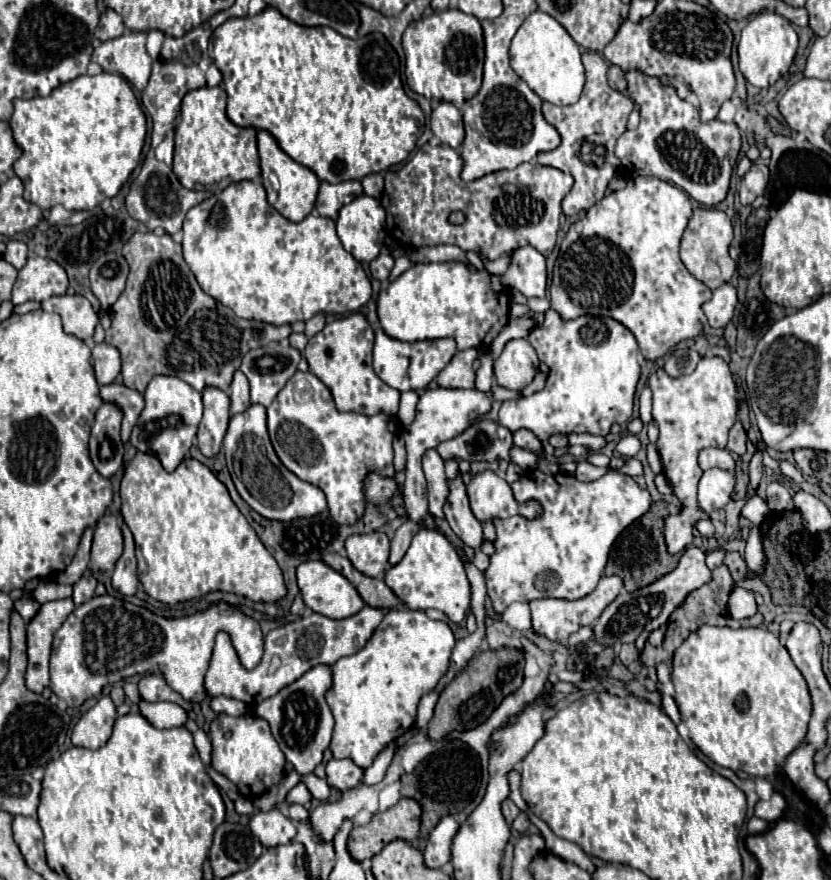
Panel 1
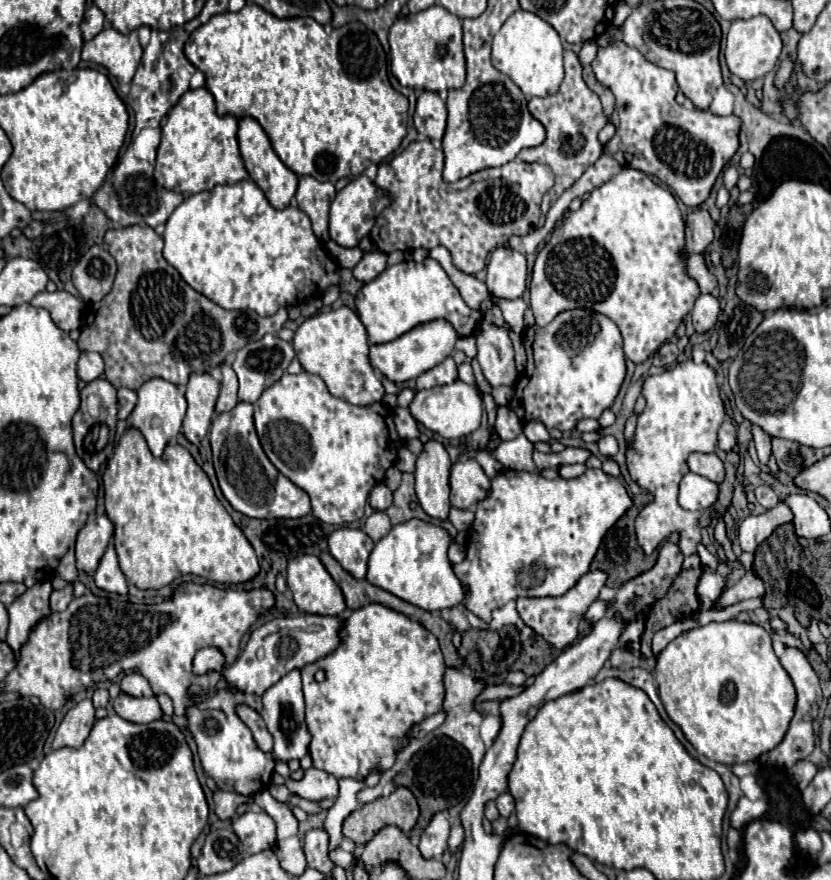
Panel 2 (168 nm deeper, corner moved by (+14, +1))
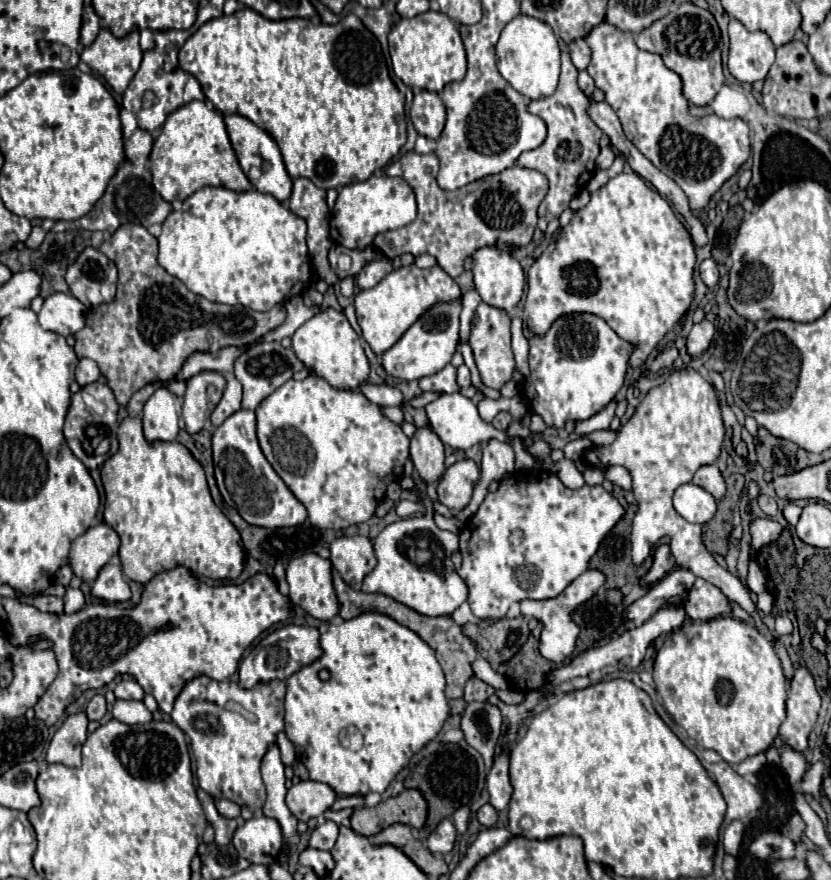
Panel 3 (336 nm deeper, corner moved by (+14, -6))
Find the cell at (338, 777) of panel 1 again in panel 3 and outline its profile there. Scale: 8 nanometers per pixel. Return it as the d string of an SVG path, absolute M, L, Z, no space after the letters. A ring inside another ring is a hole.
M314 780L298 782L286 794L286 806L302 822L322 816L334 804L334 800L336 800L334 790L328 784Z

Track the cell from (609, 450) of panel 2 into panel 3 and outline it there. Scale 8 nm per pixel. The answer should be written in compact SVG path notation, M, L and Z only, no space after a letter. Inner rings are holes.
M610 466L608 470L606 470L606 478L612 482L612 484L616 484L616 486L620 486L622 490L630 490L630 474L628 474L628 470L626 468L620 468L620 466Z

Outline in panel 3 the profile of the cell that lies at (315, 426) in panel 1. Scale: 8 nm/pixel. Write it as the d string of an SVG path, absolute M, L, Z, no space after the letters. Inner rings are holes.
M308 376L302 382L288 380L276 392L266 396L256 408L258 442L276 474L286 482L290 492L304 504L308 518L318 528L342 530L366 522L374 516L376 506L386 496L386 486L398 482L408 460L410 440L402 428L382 416L380 408L364 394L332 388L324 378Z

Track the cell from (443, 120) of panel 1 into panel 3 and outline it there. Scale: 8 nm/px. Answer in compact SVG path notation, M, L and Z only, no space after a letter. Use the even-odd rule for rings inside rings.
M420 90L414 94L414 102L410 106L410 120L418 134L436 140L446 122L446 108L436 92Z

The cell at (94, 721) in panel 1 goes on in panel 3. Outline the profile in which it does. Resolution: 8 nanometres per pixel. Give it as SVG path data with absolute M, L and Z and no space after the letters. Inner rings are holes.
M84 712L68 716L64 720L64 724L56 730L54 738L50 740L46 762L78 768L80 766L80 748L86 740L86 726L88 726L88 718Z

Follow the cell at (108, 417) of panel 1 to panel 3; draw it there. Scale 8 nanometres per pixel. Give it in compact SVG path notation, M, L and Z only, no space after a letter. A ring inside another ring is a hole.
M98 380L98 382L92 382L88 386L84 386L84 390L88 394L92 394L98 402L102 402L106 406L106 412L102 416L98 416L96 412L92 412L80 398L80 394L72 394L72 404L68 408L68 414L66 414L66 422L64 422L64 436L66 436L66 442L70 446L70 450L74 452L74 456L78 460L82 460L82 464L88 468L88 470L94 470L98 466L102 466L102 462L108 458L108 452L106 454L96 454L96 448L100 444L100 440L104 438L110 438L110 432L112 428L118 426L118 420L116 420L116 412L118 412L118 402L114 400L114 394L112 390L108 388L108 384L104 380Z

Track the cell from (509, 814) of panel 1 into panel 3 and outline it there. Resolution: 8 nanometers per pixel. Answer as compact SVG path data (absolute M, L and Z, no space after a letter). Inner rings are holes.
M484 804L482 808L478 808L478 812L476 812L476 818L478 818L478 822L480 822L482 826L490 828L490 826L494 826L494 824L496 824L496 820L498 820L498 814L496 814L496 810L494 810L490 804Z

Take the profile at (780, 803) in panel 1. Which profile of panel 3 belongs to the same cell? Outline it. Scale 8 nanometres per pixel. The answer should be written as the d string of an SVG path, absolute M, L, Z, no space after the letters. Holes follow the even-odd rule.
M732 822L726 830L724 830L724 850L730 856L738 854L740 842L742 842L742 834L744 834L744 824L742 822Z

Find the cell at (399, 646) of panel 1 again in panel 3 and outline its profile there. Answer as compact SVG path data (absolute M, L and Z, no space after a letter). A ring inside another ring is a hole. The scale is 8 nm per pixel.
M364 612L352 620L330 624L320 636L320 648L322 656L318 660L286 680L284 732L312 780L328 784L338 796L382 794L410 758L442 730L450 714L448 698L444 696L444 672L434 650L420 636L378 612ZM320 670L328 670L330 678L320 680Z

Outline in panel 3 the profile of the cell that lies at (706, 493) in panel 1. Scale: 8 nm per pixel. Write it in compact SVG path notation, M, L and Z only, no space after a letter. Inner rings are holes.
M682 484L674 492L674 508L684 520L704 524L714 516L716 500L712 494L696 484Z

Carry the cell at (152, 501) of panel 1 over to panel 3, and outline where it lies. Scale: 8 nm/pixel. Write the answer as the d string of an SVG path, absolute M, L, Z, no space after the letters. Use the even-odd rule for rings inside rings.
M126 416L118 428L120 448L102 464L102 484L106 490L106 508L104 522L114 528L122 540L120 560L124 574L140 584L146 584L154 574L170 570L178 564L184 564L196 576L206 578L238 578L244 568L244 550L242 540L234 524L222 514L214 504L204 470L200 462L190 454L180 442L156 442L148 444L142 434L142 418Z

